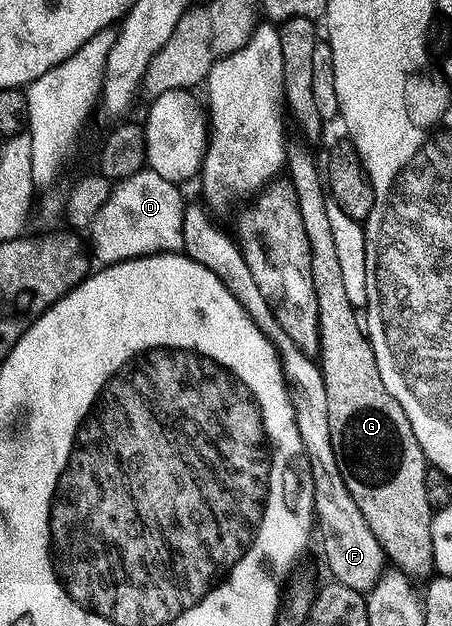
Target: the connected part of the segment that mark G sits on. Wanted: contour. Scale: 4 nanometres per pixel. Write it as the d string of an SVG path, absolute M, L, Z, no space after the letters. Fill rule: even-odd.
M287 144L284 173L296 191L300 219L304 219L304 231L310 244L312 283L318 304L317 356L320 358L322 378L328 395L328 435L332 435L336 467L340 467L340 475L344 475L344 487L348 487L352 499L356 499L356 507L360 507L364 523L368 523L372 535L380 543L385 560L404 576L422 583L435 572L436 554L433 547L432 508L430 509L430 497L426 494L428 462L420 443L416 443L416 435L412 435L412 423L408 423L408 415L404 415L404 407L400 407L400 403L396 403L396 399L388 395L384 379L380 379L380 367L376 367L378 357L372 351L370 338L359 314L358 317L354 314L357 313L356 306L349 301L348 294L344 291L344 280L337 258L339 250L333 239L336 226L330 222L331 206L328 204L324 173L319 162L318 165L314 162L314 153L310 150L313 148L309 144L301 144Z

